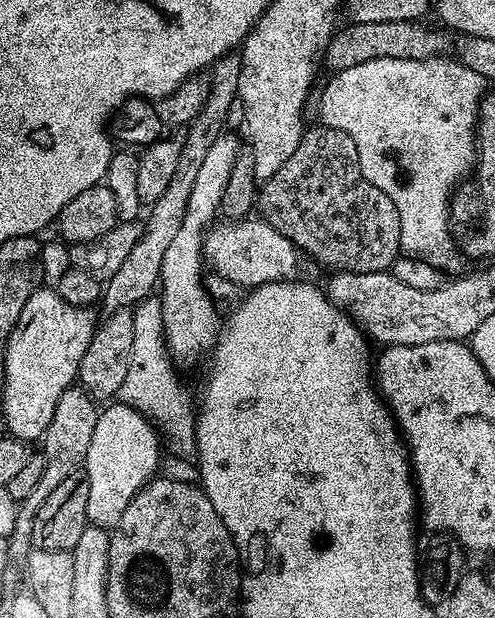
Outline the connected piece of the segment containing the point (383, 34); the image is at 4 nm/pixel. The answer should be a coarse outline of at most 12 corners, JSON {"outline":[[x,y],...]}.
{"outline":[[419,21],[337,29],[329,71],[451,55],[447,29]]}

